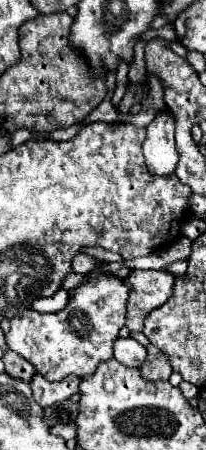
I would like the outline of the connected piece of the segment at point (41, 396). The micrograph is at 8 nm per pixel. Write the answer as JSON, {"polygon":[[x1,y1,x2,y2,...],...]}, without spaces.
{"polygon":[[35,374,31,380,31,390,33,390,33,398,41,408,47,408,51,404,63,402,67,398,71,398,77,390,79,390,79,378,75,376,67,376,67,380,61,382,47,382,43,380,43,376]]}

